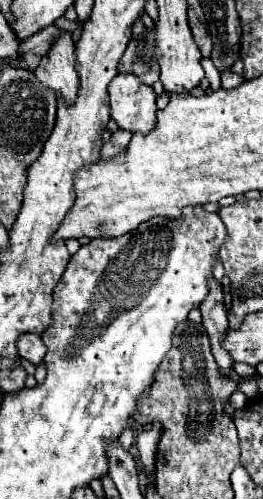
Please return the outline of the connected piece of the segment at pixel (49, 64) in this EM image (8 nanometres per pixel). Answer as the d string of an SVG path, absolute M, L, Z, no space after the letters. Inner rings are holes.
M66 33L54 49L46 57L42 57L40 65L34 69L38 81L60 95L66 103L74 103L80 89L80 75L76 71L75 43Z

